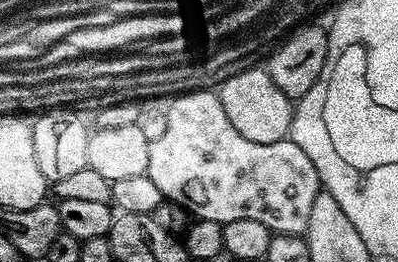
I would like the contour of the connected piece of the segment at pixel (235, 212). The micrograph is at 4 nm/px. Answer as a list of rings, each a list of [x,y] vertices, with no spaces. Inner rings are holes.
[[[210,89],[190,91],[186,95],[177,96],[167,107],[170,108],[166,111],[166,124],[163,125],[162,132],[158,136],[155,134],[151,138],[150,152],[148,153],[148,169],[145,173],[156,185],[156,189],[160,189],[163,200],[178,203],[194,219],[216,221],[223,224],[228,221],[241,221],[243,217],[248,217],[251,221],[261,221],[264,225],[268,225],[268,229],[272,233],[305,236],[308,229],[308,216],[312,214],[312,201],[316,201],[320,184],[318,182],[318,174],[316,173],[316,165],[312,165],[311,159],[308,158],[308,153],[304,153],[304,149],[300,149],[300,145],[296,145],[289,137],[275,143],[248,141],[248,137],[244,137],[244,133],[240,133],[240,129],[236,129],[236,125],[232,125],[232,121],[228,121],[228,113],[224,113],[224,105],[220,105],[217,94]]]

